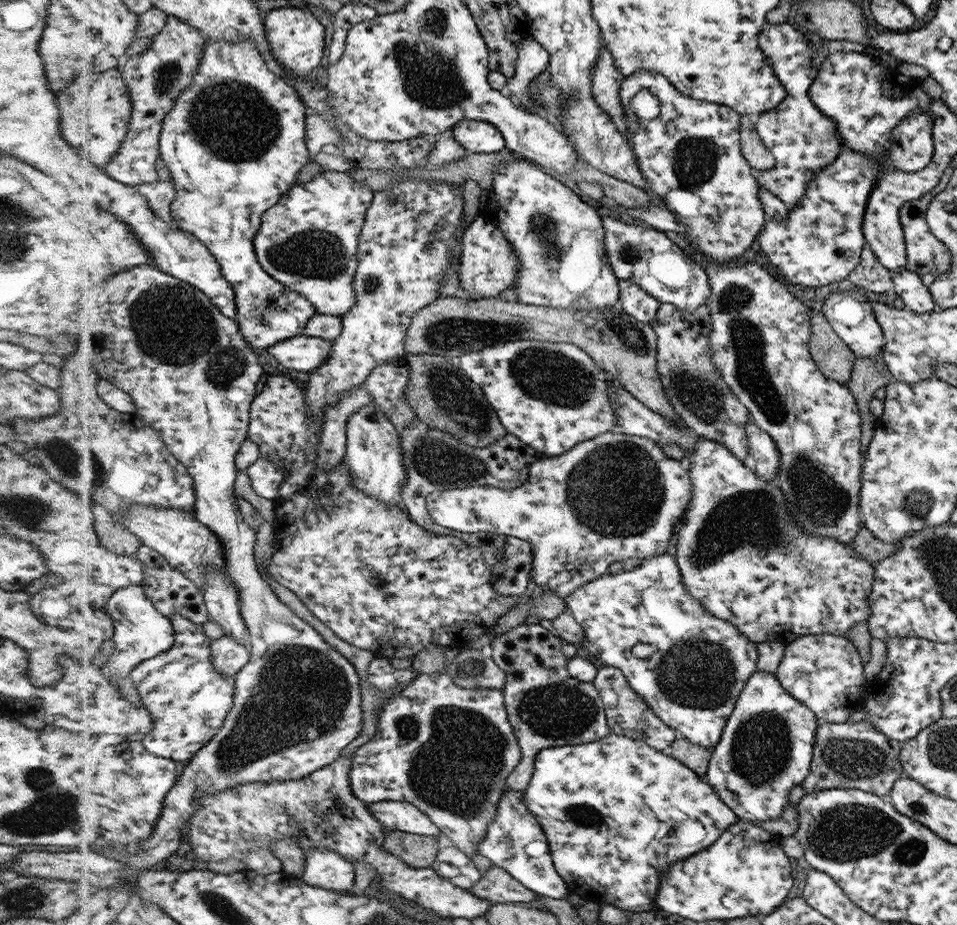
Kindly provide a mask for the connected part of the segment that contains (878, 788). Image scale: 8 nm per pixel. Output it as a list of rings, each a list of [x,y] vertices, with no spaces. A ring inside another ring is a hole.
[[[848,721],[843,724],[820,723],[816,734],[815,757],[811,773],[803,782],[803,794],[816,790],[858,789],[877,794],[887,799],[895,782],[904,776],[899,758],[903,745],[884,736],[870,721]]]

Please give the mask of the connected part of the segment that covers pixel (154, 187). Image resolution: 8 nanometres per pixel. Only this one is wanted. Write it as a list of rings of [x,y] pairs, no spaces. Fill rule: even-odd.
[[[161,180],[156,183],[136,187],[150,202],[154,213],[165,222],[175,224],[175,218],[172,216],[172,205],[177,196],[175,183],[173,181],[164,182]]]

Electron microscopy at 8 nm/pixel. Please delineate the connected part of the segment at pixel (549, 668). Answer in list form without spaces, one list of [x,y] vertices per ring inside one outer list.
[[[523,624],[509,629],[506,634],[492,640],[494,663],[506,673],[506,684],[502,688],[508,698],[508,714],[512,714],[512,725],[516,726],[516,739],[522,751],[520,766],[516,765],[512,778],[508,778],[508,789],[522,791],[531,784],[535,772],[535,758],[543,749],[568,745],[581,745],[600,741],[610,733],[639,739],[662,751],[678,738],[678,732],[658,717],[648,704],[632,690],[626,676],[618,667],[604,666],[598,670],[593,683],[581,682],[568,672],[567,659],[562,651],[564,640],[540,624]]]

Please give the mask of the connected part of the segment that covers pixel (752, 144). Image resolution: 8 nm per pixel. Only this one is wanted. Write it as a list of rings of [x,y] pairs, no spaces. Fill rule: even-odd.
[[[757,114],[742,116],[743,157],[747,159],[755,173],[767,172],[775,165],[774,155],[756,132],[755,124],[758,117]]]

